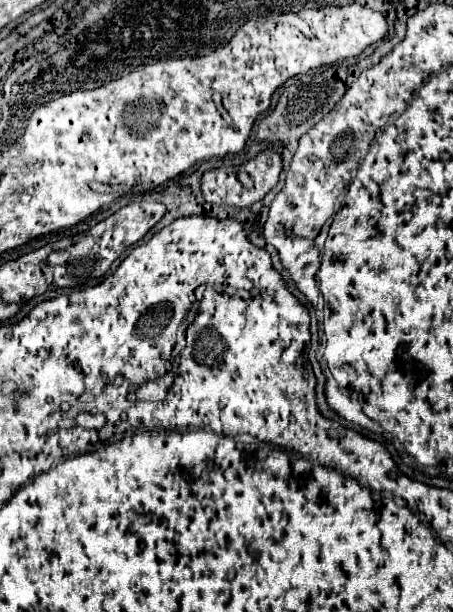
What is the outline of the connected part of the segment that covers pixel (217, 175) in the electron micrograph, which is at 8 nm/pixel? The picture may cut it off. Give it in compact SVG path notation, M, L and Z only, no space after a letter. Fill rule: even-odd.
M264 150L256 158L248 160L244 166L238 166L236 172L224 172L224 166L204 172L202 174L202 194L210 204L246 208L246 206L252 206L254 202L262 200L266 196L266 192L276 186L280 172L282 172L280 154L276 154L272 150Z

